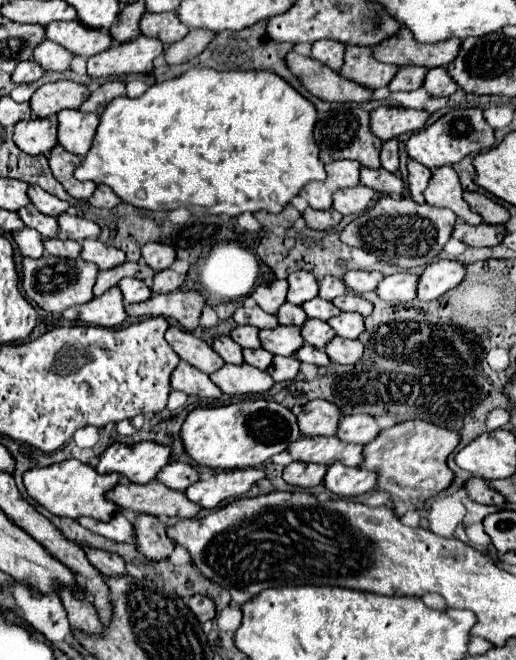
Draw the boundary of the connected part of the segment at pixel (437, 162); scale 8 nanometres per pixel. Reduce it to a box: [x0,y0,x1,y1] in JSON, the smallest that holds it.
[407,108,495,168]

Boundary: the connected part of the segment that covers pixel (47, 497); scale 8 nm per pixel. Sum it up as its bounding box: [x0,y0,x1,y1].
[23,460,121,522]

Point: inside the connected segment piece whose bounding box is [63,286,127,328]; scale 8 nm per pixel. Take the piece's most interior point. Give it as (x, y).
(108, 310)

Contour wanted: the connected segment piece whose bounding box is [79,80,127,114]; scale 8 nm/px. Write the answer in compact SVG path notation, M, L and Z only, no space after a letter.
M113 80L113 82L105 82L101 84L87 100L85 104L79 108L81 112L95 112L95 114L101 114L105 110L105 106L117 98L117 96L125 96L127 90L125 90L125 84L119 82L119 80Z

